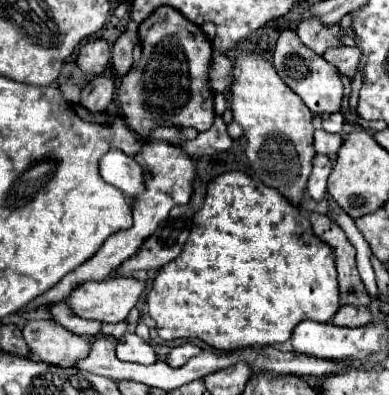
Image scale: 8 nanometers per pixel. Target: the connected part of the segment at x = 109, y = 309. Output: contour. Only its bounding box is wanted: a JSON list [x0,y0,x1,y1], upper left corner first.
[65,276,145,322]

